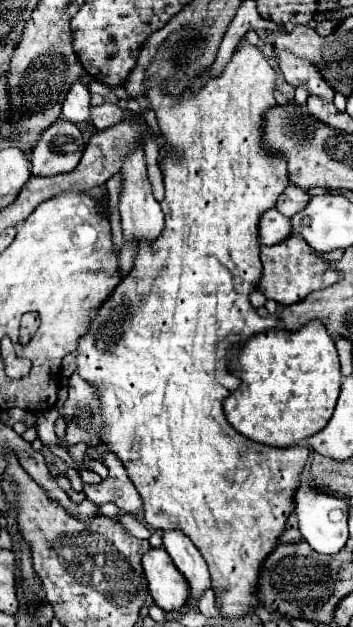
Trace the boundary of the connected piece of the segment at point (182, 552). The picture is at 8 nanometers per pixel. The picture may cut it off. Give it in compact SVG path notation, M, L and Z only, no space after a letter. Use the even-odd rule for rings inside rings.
M165 530L163 532L163 548L173 558L175 566L191 584L191 600L189 606L199 600L199 596L211 588L211 576L207 564L193 542L179 530Z

